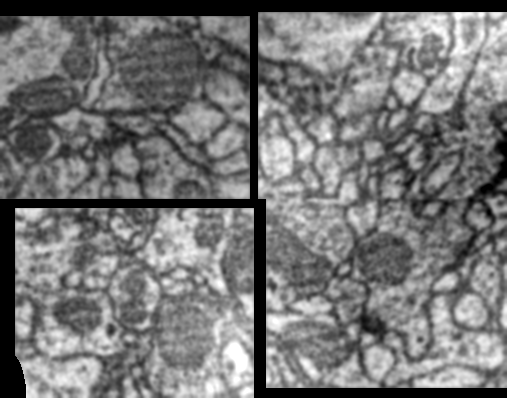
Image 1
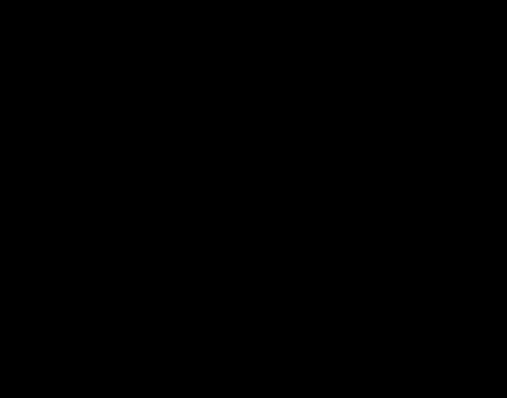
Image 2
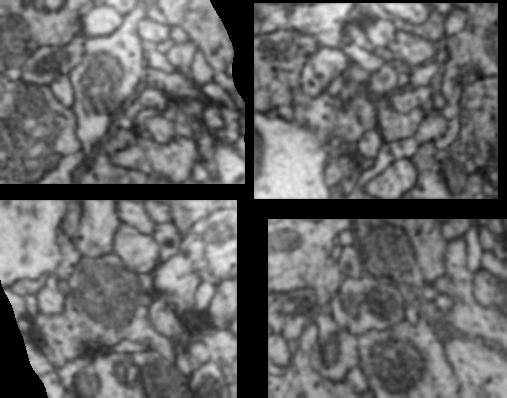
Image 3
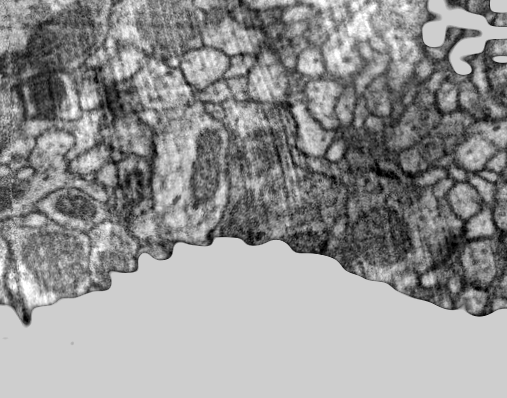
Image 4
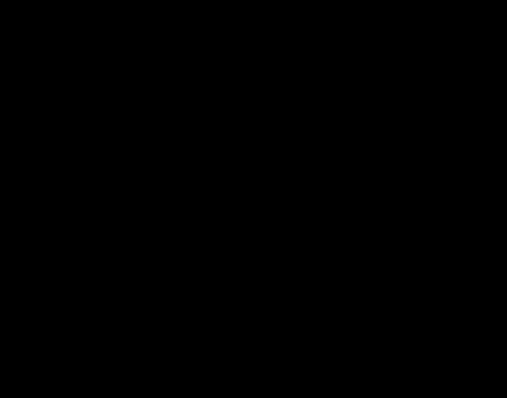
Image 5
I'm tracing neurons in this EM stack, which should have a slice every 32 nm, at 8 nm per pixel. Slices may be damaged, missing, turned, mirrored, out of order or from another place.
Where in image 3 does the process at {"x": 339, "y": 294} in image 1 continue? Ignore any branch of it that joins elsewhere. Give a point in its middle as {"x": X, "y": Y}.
{"x": 49, "y": 62}

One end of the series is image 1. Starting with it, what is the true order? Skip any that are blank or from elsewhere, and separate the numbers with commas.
1, 3, 4

